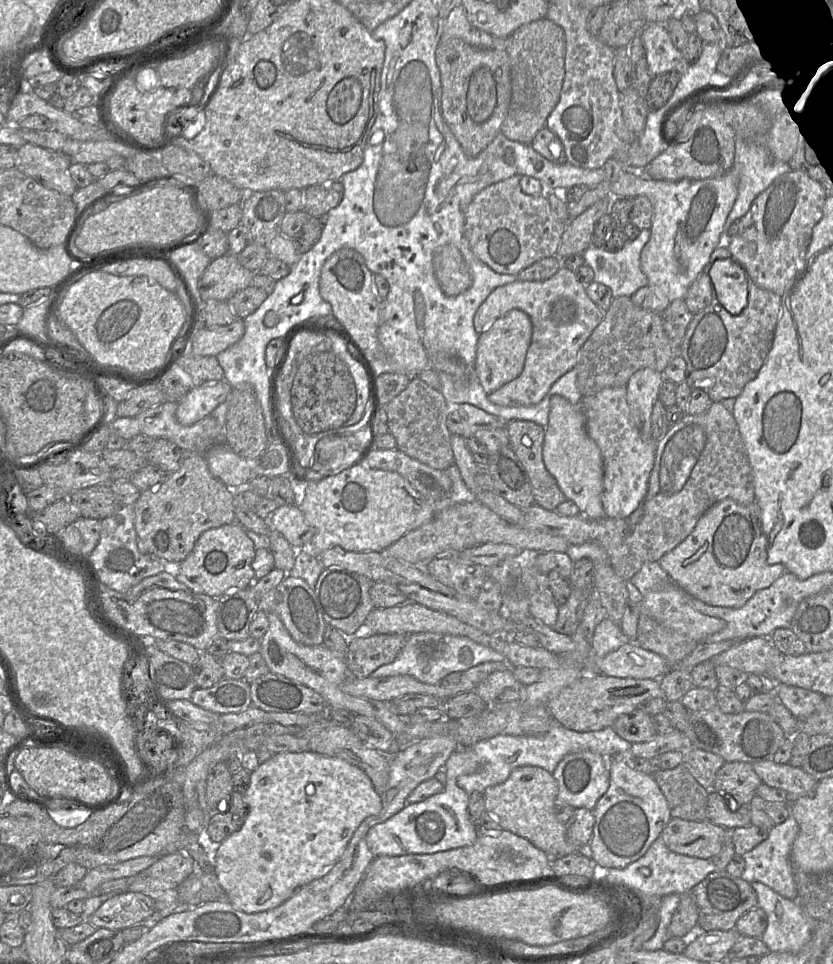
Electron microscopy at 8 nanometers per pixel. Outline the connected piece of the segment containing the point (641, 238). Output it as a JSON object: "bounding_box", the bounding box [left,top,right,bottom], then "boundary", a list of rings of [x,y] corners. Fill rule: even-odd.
{"bounding_box":[582,229,651,297],"boundary":[[[643,229],[634,240],[627,240],[617,251],[608,251],[591,245],[582,254],[594,272],[594,281],[610,288],[614,297],[631,297],[648,285],[648,279],[640,266],[642,249],[650,239],[651,231]]]}

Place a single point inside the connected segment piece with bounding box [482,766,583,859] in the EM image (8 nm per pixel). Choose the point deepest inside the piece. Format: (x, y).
(524, 804)

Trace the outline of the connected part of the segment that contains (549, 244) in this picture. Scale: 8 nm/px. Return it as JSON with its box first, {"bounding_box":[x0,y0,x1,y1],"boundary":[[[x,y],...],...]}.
{"bounding_box":[464,176,567,275],"boundary":[[[511,176],[482,189],[465,211],[464,234],[471,250],[500,274],[518,275],[543,258],[557,256],[567,226],[552,210],[547,195],[526,194],[519,178]]]}

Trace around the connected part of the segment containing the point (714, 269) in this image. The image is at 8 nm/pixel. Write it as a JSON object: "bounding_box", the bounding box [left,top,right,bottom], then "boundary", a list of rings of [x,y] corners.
{"bounding_box":[704,259,748,315],"boundary":[[[719,259],[714,263],[708,262],[704,271],[710,275],[713,288],[716,291],[717,297],[721,304],[731,313],[737,315],[743,311],[748,301],[748,275],[744,268],[739,265],[734,259]]]}

